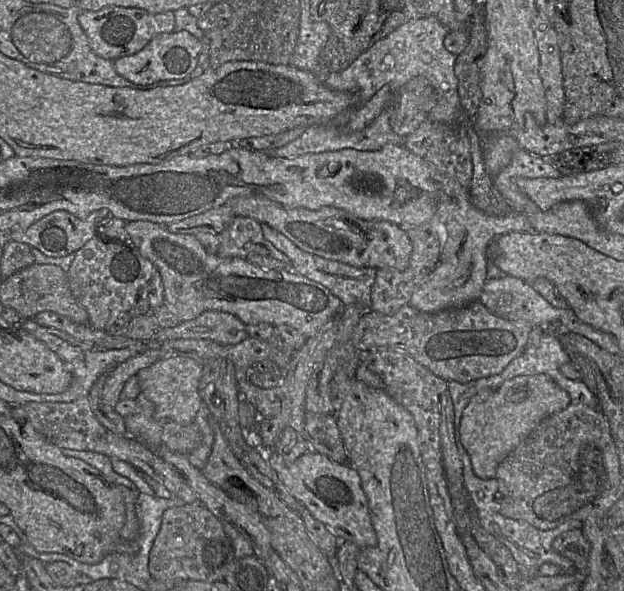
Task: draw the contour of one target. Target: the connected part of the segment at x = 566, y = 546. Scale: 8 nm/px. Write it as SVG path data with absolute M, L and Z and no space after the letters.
M581 529L562 533L553 540L552 547L557 553L572 561L576 571L586 572L591 545Z

